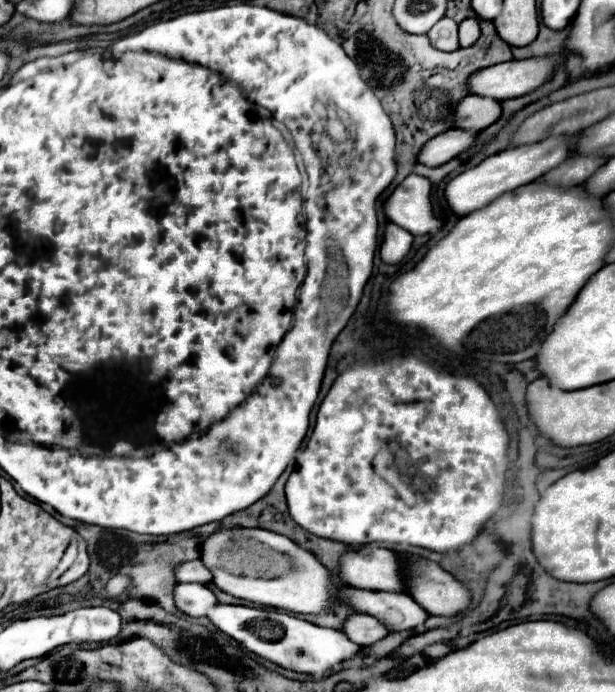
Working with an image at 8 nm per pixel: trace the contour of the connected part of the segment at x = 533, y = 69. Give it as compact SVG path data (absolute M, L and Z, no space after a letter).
M551 56L551 58L511 60L511 62L505 62L505 64L489 66L489 68L483 68L483 70L473 72L473 74L467 78L467 90L469 90L469 94L493 98L493 100L499 100L499 102L509 100L509 98L523 96L523 94L527 94L527 92L539 88L543 82L547 82L547 80L551 78L557 60L559 60L557 56Z

